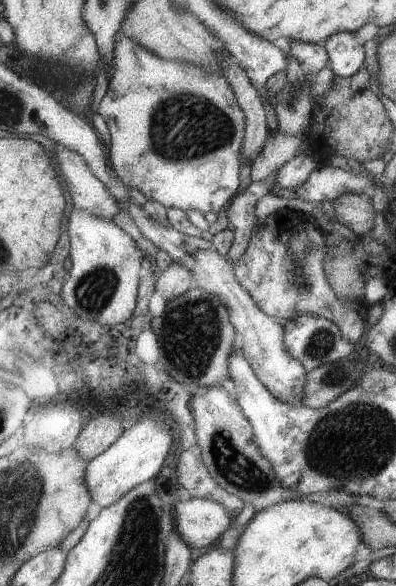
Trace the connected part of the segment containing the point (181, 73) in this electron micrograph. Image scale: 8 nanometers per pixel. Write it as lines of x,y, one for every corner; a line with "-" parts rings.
122,29
116,34
115,47
115,70
111,77
106,95
103,97
99,109
97,110
109,128
111,145
108,149
109,161
115,169
118,177
129,187
138,188
147,195
150,200
160,202
167,208
181,209
185,212
198,210
202,213
208,211
218,213
222,211
224,205
230,204
234,197
238,195
238,185
240,185
240,151
243,151
243,141
247,130
247,115
236,99
234,90
229,81
222,74
210,74
204,68
181,62
178,60
167,60
157,53
146,49
131,37
128,37

